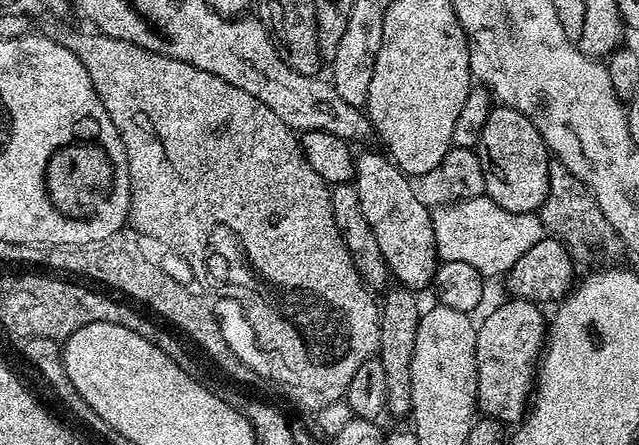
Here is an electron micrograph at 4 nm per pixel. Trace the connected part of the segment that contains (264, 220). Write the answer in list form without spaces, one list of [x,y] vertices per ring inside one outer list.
[[[47,16],[41,26],[41,33],[49,40],[61,44],[61,48],[69,48],[69,52],[73,52],[79,57],[81,64],[85,64],[89,80],[93,80],[93,88],[97,88],[97,96],[101,96],[101,104],[105,104],[105,112],[109,112],[109,120],[113,120],[121,136],[121,144],[125,144],[131,181],[129,216],[134,217],[134,227],[139,226],[138,231],[147,231],[148,235],[158,238],[163,250],[172,250],[191,269],[192,276],[204,286],[202,289],[208,295],[216,294],[219,298],[228,298],[243,309],[260,348],[275,361],[275,370],[279,373],[280,380],[288,386],[287,394],[295,406],[306,403],[307,406],[321,409],[334,402],[344,401],[357,368],[361,368],[365,360],[376,357],[379,348],[380,303],[361,280],[357,268],[353,268],[349,248],[345,248],[343,231],[337,228],[333,220],[331,187],[325,180],[321,180],[321,176],[317,176],[317,172],[313,172],[313,168],[309,168],[309,160],[305,160],[301,152],[296,131],[287,126],[285,120],[281,120],[281,116],[273,112],[273,108],[265,108],[265,104],[261,104],[257,96],[249,96],[249,92],[233,88],[233,84],[221,80],[221,76],[213,76],[213,72],[193,68],[193,64],[173,60],[169,56],[146,50],[120,38],[74,30],[69,23],[63,21],[67,20],[59,16]]]

